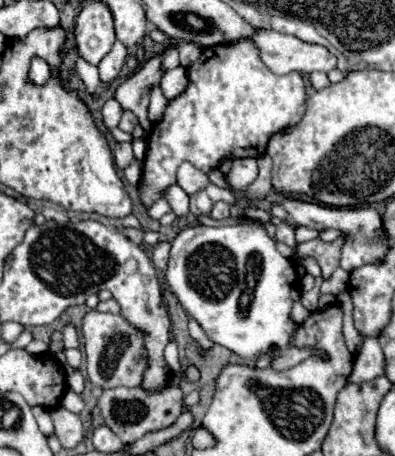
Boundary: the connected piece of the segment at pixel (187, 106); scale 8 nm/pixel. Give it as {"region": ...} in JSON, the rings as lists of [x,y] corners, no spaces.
{"region":[[[246,38],[246,40],[238,40],[236,44],[216,44],[216,46],[212,46],[212,48],[204,48],[202,56],[200,56],[194,64],[188,66],[188,88],[186,88],[178,98],[170,100],[168,106],[166,106],[166,110],[164,110],[164,114],[162,114],[162,118],[160,118],[156,124],[152,124],[152,132],[150,132],[150,136],[148,136],[148,142],[146,142],[146,144],[148,144],[148,152],[146,152],[144,162],[142,162],[142,178],[140,178],[140,184],[138,184],[138,192],[140,192],[142,204],[144,204],[146,208],[150,208],[156,200],[164,198],[166,188],[170,188],[172,184],[176,184],[176,170],[178,170],[178,166],[180,166],[182,162],[186,162],[186,160],[192,162],[192,164],[194,164],[196,168],[200,168],[202,172],[210,172],[210,170],[214,170],[216,166],[220,166],[222,160],[246,158],[246,156],[250,156],[250,158],[260,158],[260,156],[264,156],[266,144],[268,144],[270,136],[280,134],[280,132],[286,132],[288,128],[294,128],[294,126],[302,120],[304,108],[306,108],[306,84],[304,84],[304,76],[302,76],[300,72],[288,72],[288,74],[278,76],[278,74],[274,74],[272,70],[268,70],[266,64],[260,60],[260,52],[258,52],[258,48],[256,48],[256,44],[254,44],[252,40]]]}

